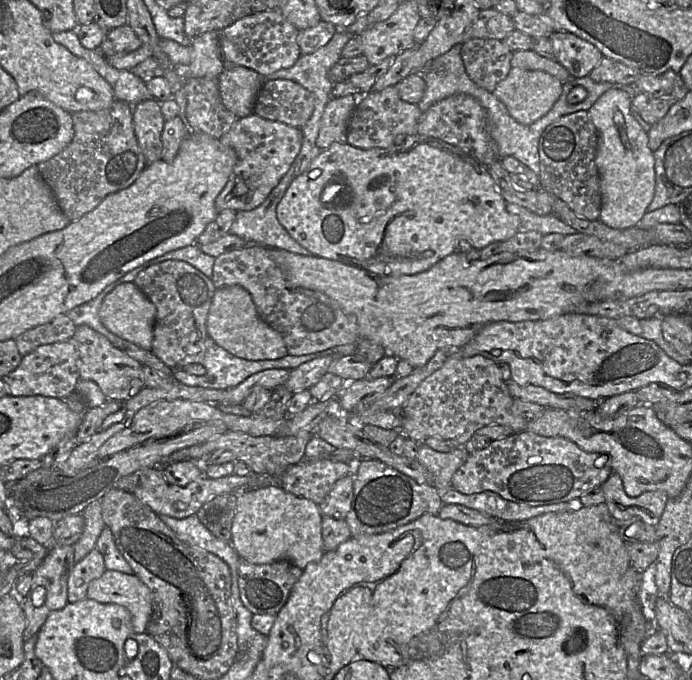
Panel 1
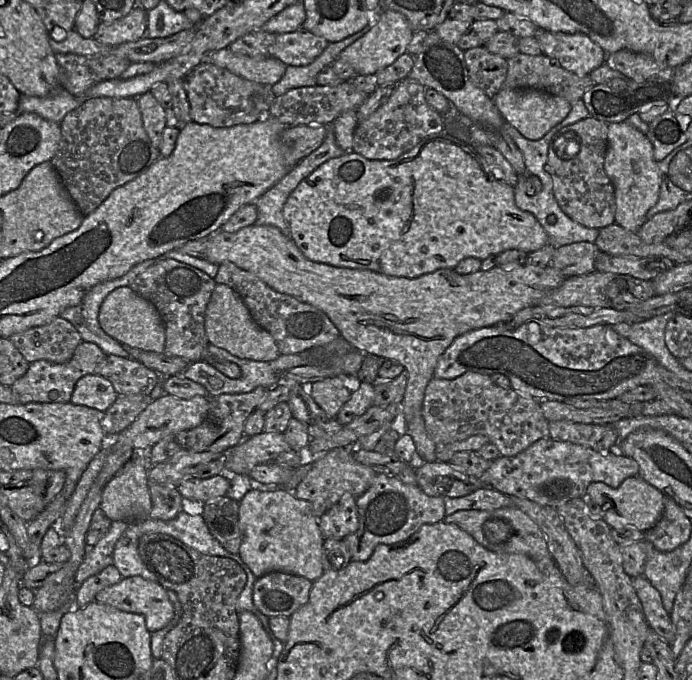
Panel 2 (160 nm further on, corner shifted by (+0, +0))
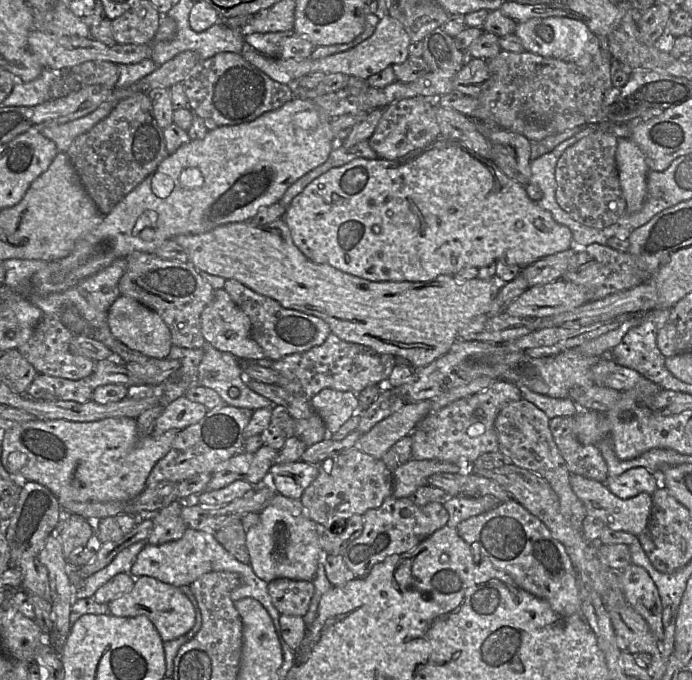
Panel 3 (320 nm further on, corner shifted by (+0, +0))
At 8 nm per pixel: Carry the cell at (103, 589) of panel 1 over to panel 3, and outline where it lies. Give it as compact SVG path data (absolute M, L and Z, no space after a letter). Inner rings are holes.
M139 576L132 590L108 603L110 612L117 617L147 616L164 642L177 639L189 632L196 622L196 613L189 598L177 586L150 576Z

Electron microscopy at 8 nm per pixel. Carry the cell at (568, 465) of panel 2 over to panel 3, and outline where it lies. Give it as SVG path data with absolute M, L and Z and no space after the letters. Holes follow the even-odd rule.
M634 467L618 476L608 476L605 485L621 499L632 498L642 492L653 495L661 486L659 478L644 467Z

